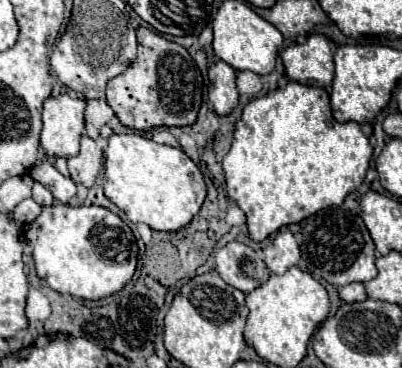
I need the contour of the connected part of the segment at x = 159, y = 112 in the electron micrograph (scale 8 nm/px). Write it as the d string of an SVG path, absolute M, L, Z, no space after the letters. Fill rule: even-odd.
M140 27L138 59L118 77L108 81L106 103L114 109L122 125L136 131L154 127L186 127L196 123L202 103L202 75L188 51L162 35Z

